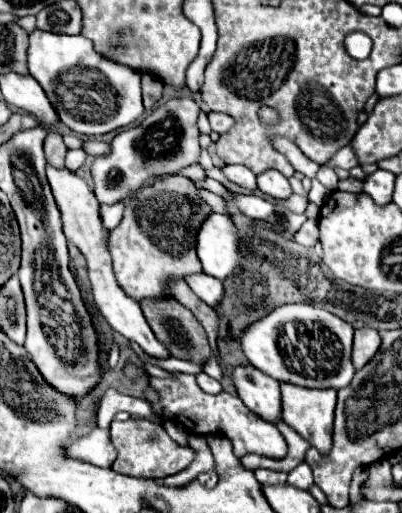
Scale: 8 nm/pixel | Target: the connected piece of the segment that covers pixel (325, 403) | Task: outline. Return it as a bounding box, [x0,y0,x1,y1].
[281,384,337,456]

